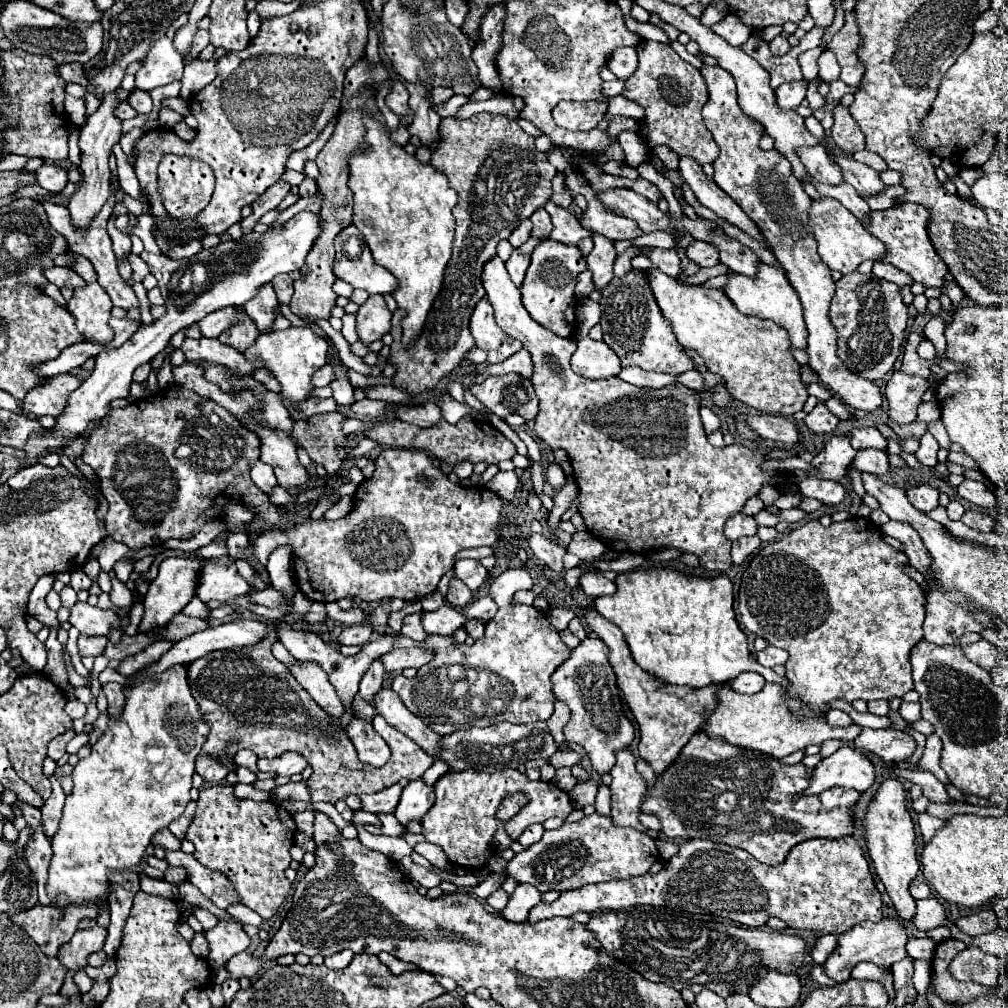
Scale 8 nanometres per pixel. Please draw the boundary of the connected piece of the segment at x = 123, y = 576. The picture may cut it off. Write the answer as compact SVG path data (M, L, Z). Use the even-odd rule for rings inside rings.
M121 558L121 560L115 564L113 570L115 570L117 580L123 582L123 584L127 584L127 580L129 580L129 576L131 576L131 572L133 572L133 566L125 566L125 558Z

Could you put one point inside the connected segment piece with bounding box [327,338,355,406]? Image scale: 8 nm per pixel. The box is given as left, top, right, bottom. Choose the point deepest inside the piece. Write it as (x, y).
(342, 390)

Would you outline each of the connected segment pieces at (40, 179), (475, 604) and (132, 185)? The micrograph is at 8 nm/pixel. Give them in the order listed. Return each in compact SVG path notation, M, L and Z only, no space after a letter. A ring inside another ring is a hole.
M43 164L35 172L37 184L49 192L61 192L67 186L67 170L55 164Z
M483 596L483 598L473 600L469 606L463 606L459 612L465 614L465 618L481 618L481 620L487 622L495 616L497 604L489 596Z
M119 144L113 146L113 154L117 160L117 172L119 172L119 184L121 184L121 188L123 188L129 196L141 198L139 180L137 180L137 176L135 176L135 172L133 172L133 166L127 164L127 158L125 158L125 154L123 154L123 150L121 150Z

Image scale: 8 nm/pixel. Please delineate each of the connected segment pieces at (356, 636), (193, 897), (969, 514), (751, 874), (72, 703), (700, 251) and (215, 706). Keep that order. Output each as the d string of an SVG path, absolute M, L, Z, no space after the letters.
M367 624L347 626L347 628L343 628L343 632L339 634L337 640L339 640L339 644L345 644L345 646L353 646L353 644L363 646L363 644L369 642L371 634L373 634L373 630L371 630L371 626L367 626Z
M185 880L185 882L179 884L179 894L181 894L181 900L183 900L183 902L189 902L189 904L193 904L193 906L201 906L201 908L209 910L221 920L239 922L236 918L228 914L226 910L221 910L214 904L211 904L209 898L205 898L205 896L201 894L201 890L199 890L197 886L193 886L189 880Z
M967 510L961 518L961 522L977 532L991 532L993 526L995 526L995 518L993 516L987 516L987 514L981 514L981 512L975 512L975 510Z
M841 838L805 840L793 846L785 862L779 866L765 866L745 850L727 844L685 840L679 844L679 852L665 862L661 872L561 892L555 902L537 904L527 922L535 924L543 918L571 916L575 912L617 912L637 904L671 906L693 914L713 914L751 928L761 928L771 916L775 916L789 928L809 930L815 936L843 934L863 920L879 922L883 918L881 894L875 888L861 846L853 838Z
M69 700L67 706L65 706L65 712L75 720L75 718L83 718L85 716L85 704L79 702L79 700Z
M691 242L687 246L687 258L697 266L707 266L707 268L719 264L717 250L711 244L705 244L705 242Z
M271 640L257 646L245 646L237 650L219 650L219 664L205 664L207 660L195 660L189 664L189 686L199 702L205 722L211 726L203 752L217 754L227 750L219 758L229 766L233 752L249 748L257 758L273 759L287 750L293 750L307 758L313 768L313 776L307 780L311 790L311 802L335 804L349 794L373 794L397 784L401 778L415 780L433 764L433 758L425 754L413 740L395 730L385 718L375 716L373 728L381 734L391 749L391 758L385 766L373 770L357 758L357 750L349 742L349 736L341 728L339 718L329 716L307 690L293 678L287 666L281 666L271 654Z

